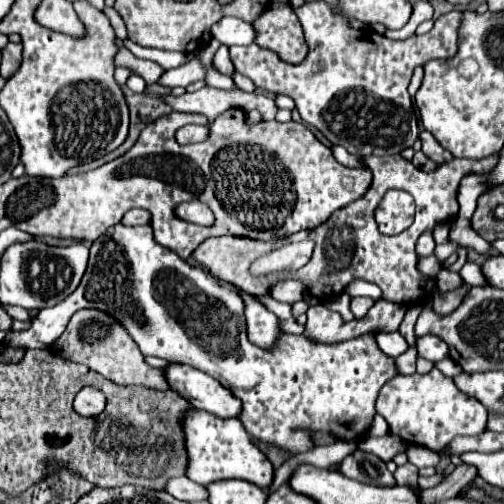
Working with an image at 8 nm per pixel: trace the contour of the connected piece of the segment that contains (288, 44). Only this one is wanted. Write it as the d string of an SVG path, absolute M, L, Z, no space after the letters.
M288 2L270 4L266 12L252 22L252 26L256 30L254 42L262 48L274 50L284 58L284 62L298 64L306 58L308 46L304 42L302 26Z

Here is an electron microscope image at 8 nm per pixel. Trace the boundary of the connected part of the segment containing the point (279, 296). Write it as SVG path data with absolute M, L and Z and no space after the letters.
M282 280L282 282L274 282L268 288L268 292L278 302L298 302L302 300L306 286L302 286L302 282L298 280Z

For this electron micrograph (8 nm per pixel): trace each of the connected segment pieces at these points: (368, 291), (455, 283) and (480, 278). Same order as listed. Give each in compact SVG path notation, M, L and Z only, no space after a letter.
M356 280L352 284L352 288L354 288L354 296L368 296L368 298L374 298L374 300L378 300L382 296L380 288L372 282L366 282L366 280Z
M440 270L438 272L438 290L440 292L448 292L448 290L454 290L462 284L460 276L454 274L454 272L448 272L448 270Z
M466 262L459 273L463 281L472 287L488 285L480 266L474 262Z

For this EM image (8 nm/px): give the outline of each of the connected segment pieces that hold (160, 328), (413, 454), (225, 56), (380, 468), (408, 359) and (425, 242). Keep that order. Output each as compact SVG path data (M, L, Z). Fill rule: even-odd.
M118 224L116 228L110 228L110 242L94 242L94 244L90 246L88 270L86 270L86 274L84 274L80 286L78 286L68 298L64 298L60 304L56 304L54 308L42 308L40 314L38 314L38 318L32 320L32 328L30 328L30 330L26 330L26 332L8 332L8 336L4 338L4 342L10 344L10 346L16 346L16 348L48 348L48 346L52 346L52 342L64 332L64 328L66 328L66 324L70 322L72 314L78 312L78 310L82 310L82 308L104 310L106 314L110 314L112 318L116 318L118 322L122 322L124 330L132 336L132 340L138 344L140 352L142 352L144 356L156 356L156 358L162 358L162 360L166 360L166 362L190 364L190 366L194 366L194 368L198 368L198 370L202 370L202 372L214 376L224 388L228 388L230 392L234 392L234 394L240 398L240 402L242 402L242 414L240 414L238 418L240 418L240 422L244 424L246 432L252 434L252 436L256 436L256 438L262 440L262 442L276 444L276 446L280 446L280 448L284 448L284 450L288 450L288 452L292 452L292 454L312 450L314 444L312 444L310 436L306 434L306 428L310 428L310 430L322 430L322 432L332 432L332 434L336 434L336 438L342 438L342 440L360 440L360 438L366 434L366 430L368 430L368 426L370 426L370 422L372 422L372 416L376 414L374 402L376 402L376 398L378 398L378 392L380 392L382 384L386 384L392 376L396 376L394 360L388 358L386 354L382 354L382 352L378 350L376 340L374 340L372 334L364 334L364 336L358 336L358 338L352 338L352 340L346 340L346 342L338 342L338 344L312 344L310 340L306 340L306 338L302 338L302 336L284 334L284 336L278 338L278 342L276 342L272 348L268 348L268 350L262 350L262 348L254 346L254 344L246 338L246 324L244 324L244 312L242 312L244 302L242 302L242 298L240 298L238 294L234 294L232 290L224 288L224 286L220 284L220 280L214 278L208 270L196 268L196 266L188 264L186 260L178 258L178 254L174 254L172 250L160 246L160 244L152 238L152 228L148 228L148 226L132 226L132 228L130 228L130 226Z
M411 445L406 449L408 461L417 468L436 467L440 461L440 456L424 446Z
M220 46L212 58L212 66L220 72L220 74L226 74L230 76L234 72L234 66L230 62L230 54L228 54L228 48L226 46Z
M356 448L352 454L348 454L342 460L338 464L338 470L348 478L354 478L358 482L368 482L374 486L394 486L396 484L386 464L378 456L368 454L360 448Z
M410 346L400 358L396 358L396 366L398 366L398 374L414 374L416 372L416 348Z
M426 230L420 238L418 238L418 244L416 244L416 252L418 252L418 256L422 258L422 256L430 256L432 252L434 252L434 236L432 236L432 232L434 230Z

